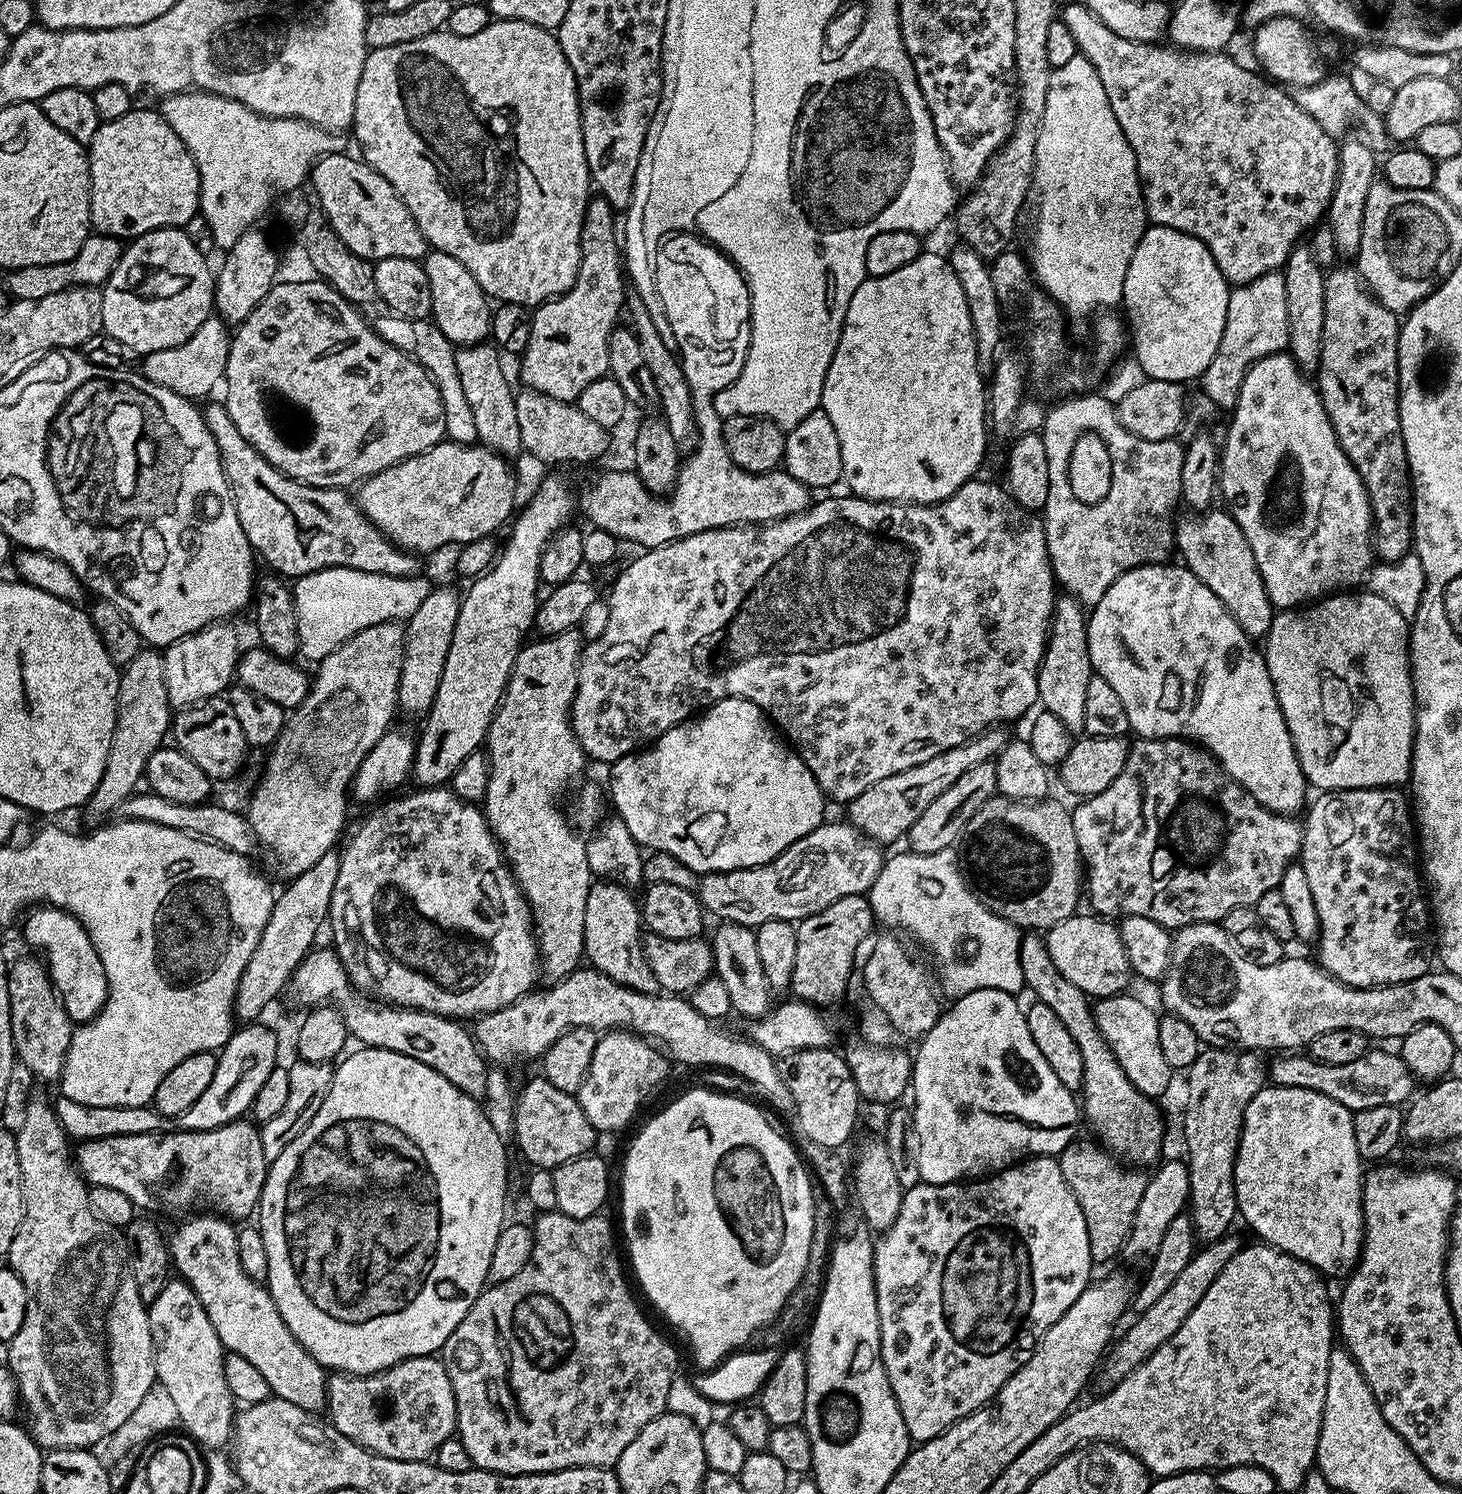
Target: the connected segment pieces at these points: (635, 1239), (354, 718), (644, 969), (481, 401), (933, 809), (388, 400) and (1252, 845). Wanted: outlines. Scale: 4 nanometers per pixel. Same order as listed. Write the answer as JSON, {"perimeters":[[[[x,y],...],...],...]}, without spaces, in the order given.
{"perimeters":[[[[696,1088],[693,1092],[684,1092],[677,1100],[672,1100],[636,1137],[632,1140],[632,1145],[628,1148],[628,1157],[624,1160],[624,1181],[620,1184],[620,1200],[624,1203],[624,1232],[628,1235],[628,1256],[632,1259],[632,1268],[636,1271],[636,1280],[640,1283],[642,1291],[648,1295],[648,1300],[688,1339],[688,1344],[692,1347],[692,1356],[696,1359],[696,1368],[707,1370],[715,1368],[722,1360],[727,1360],[733,1352],[743,1349],[744,1344],[755,1332],[760,1332],[771,1320],[775,1321],[780,1313],[784,1311],[786,1305],[793,1299],[794,1293],[800,1286],[800,1279],[804,1276],[804,1271],[808,1265],[808,1255],[810,1254],[810,1242],[812,1241],[812,1231],[814,1230],[814,1202],[810,1198],[810,1186],[812,1180],[808,1172],[804,1169],[804,1164],[800,1161],[798,1153],[792,1149],[792,1144],[788,1140],[780,1137],[780,1132],[751,1104],[748,1100],[739,1100],[736,1096],[723,1096],[720,1092],[707,1092],[704,1088]]],[[[389,622],[362,630],[322,661],[314,672],[308,694],[299,706],[291,709],[280,737],[270,745],[264,773],[248,800],[246,819],[252,827],[255,843],[264,847],[272,868],[283,878],[310,870],[322,854],[333,851],[341,839],[344,819],[348,816],[352,779],[362,766],[366,754],[389,731],[392,715],[397,715],[398,682],[402,674],[406,628],[403,623]]],[[[611,882],[593,883],[590,894],[586,894],[586,926],[584,927],[584,955],[591,967],[598,969],[606,978],[614,978],[622,986],[630,990],[638,990],[642,994],[657,995],[661,991],[658,978],[654,978],[654,970],[650,970],[650,962],[644,953],[642,939],[642,908],[629,889],[621,884]]],[[[488,342],[456,348],[458,378],[462,381],[466,402],[474,414],[474,427],[478,430],[477,441],[505,458],[513,458],[512,456],[521,455],[522,434],[518,431],[514,388],[508,385],[508,376],[504,373],[504,364],[500,359],[501,353]]],[[[989,762],[982,766],[974,766],[974,770],[966,770],[950,790],[938,794],[930,806],[918,817],[918,822],[910,826],[906,837],[906,844],[909,849],[918,854],[934,854],[938,850],[946,850],[953,847],[963,837],[964,828],[978,814],[978,810],[986,801],[997,795],[996,790],[996,765]]],[[[292,278],[288,288],[277,288],[275,284],[262,298],[262,302],[244,321],[235,329],[228,346],[228,361],[224,371],[224,380],[230,384],[229,398],[227,400],[230,418],[234,418],[234,426],[242,433],[242,438],[266,458],[266,462],[273,464],[278,471],[289,476],[291,480],[301,480],[315,488],[343,488],[351,489],[361,482],[369,480],[374,474],[394,466],[398,462],[417,456],[430,450],[435,444],[445,439],[444,427],[446,418],[442,410],[442,398],[438,394],[438,386],[428,377],[428,372],[412,359],[408,353],[390,346],[360,314],[360,309],[342,298],[337,292],[328,292],[322,288],[318,278],[299,280]]],[[[1183,738],[1137,739],[1129,747],[1126,766],[1122,766],[1122,774],[1118,774],[1118,778],[1114,778],[1114,782],[1110,782],[1110,786],[1106,786],[1102,794],[1081,799],[1077,804],[1080,805],[1071,809],[1074,838],[1078,838],[1080,854],[1086,865],[1086,896],[1087,899],[1088,896],[1092,899],[1091,911],[1104,918],[1150,918],[1150,922],[1158,922],[1160,926],[1169,930],[1179,930],[1192,924],[1219,923],[1230,910],[1256,905],[1262,894],[1279,888],[1282,874],[1286,874],[1289,866],[1299,857],[1300,843],[1304,840],[1299,819],[1262,807],[1237,780],[1230,778],[1227,770],[1216,761],[1216,757],[1207,748],[1201,748],[1199,744]]]]}

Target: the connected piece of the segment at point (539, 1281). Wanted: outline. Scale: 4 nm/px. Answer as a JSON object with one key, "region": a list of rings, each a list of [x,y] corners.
{"region":[[[552,1211],[541,1212],[535,1218],[536,1224],[531,1225],[530,1262],[526,1262],[526,1266],[522,1266],[514,1278],[485,1287],[474,1306],[470,1306],[466,1318],[458,1322],[454,1334],[450,1334],[444,1343],[444,1369],[446,1374],[450,1374],[450,1386],[454,1386],[456,1432],[462,1446],[466,1446],[473,1465],[487,1472],[525,1476],[531,1472],[557,1472],[567,1468],[606,1468],[615,1465],[622,1450],[626,1450],[626,1446],[638,1438],[642,1426],[666,1410],[666,1394],[670,1394],[670,1382],[674,1382],[678,1374],[676,1348],[658,1329],[652,1328],[643,1310],[636,1305],[628,1289],[628,1280],[624,1277],[624,1268],[620,1265],[620,1256],[616,1253],[616,1236],[612,1233],[612,1224],[604,1214],[590,1218],[570,1218],[561,1212]]]}

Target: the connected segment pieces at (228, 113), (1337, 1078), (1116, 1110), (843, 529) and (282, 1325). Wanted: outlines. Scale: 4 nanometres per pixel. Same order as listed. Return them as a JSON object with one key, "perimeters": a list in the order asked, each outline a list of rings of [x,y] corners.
{"perimeters":[[[[189,90],[187,92],[179,92],[177,96],[165,96],[163,97],[162,106],[159,105],[158,111],[163,116],[164,121],[170,125],[174,130],[174,134],[178,134],[178,138],[182,138],[184,145],[188,147],[188,152],[196,159],[196,165],[198,166],[198,174],[200,175],[200,210],[199,215],[204,216],[204,220],[208,223],[208,232],[212,235],[214,243],[220,247],[220,250],[227,250],[234,246],[234,242],[238,242],[238,238],[242,238],[242,234],[249,231],[253,227],[252,224],[264,211],[268,208],[268,203],[272,199],[277,199],[276,192],[284,194],[292,190],[300,190],[300,187],[305,187],[306,181],[309,179],[312,168],[323,157],[334,154],[335,152],[344,152],[346,146],[340,141],[341,137],[334,132],[328,132],[325,128],[319,128],[314,126],[310,122],[305,120],[295,120],[294,118],[270,118],[269,116],[263,116],[258,114],[254,110],[250,110],[246,106],[242,106],[242,102],[237,100],[231,100],[225,96],[219,96],[213,92],[202,92],[199,90]]],[[[1369,1050],[1362,1054],[1362,1058],[1354,1058],[1354,1062],[1346,1062],[1343,1066],[1323,1064],[1311,1054],[1280,1054],[1277,1056],[1280,1057],[1273,1064],[1271,1061],[1266,1068],[1273,1085],[1321,1092],[1326,1094],[1326,1098],[1334,1098],[1334,1102],[1349,1108],[1353,1114],[1362,1110],[1370,1110],[1370,1106],[1403,1105],[1413,1099],[1412,1087],[1417,1087],[1418,1084],[1404,1059],[1395,1051]]],[[[1025,935],[1020,942],[1020,955],[1027,958],[1024,960],[1027,987],[1036,991],[1035,999],[1039,1003],[1050,1006],[1050,1010],[1058,1014],[1058,1019],[1065,1024],[1066,1030],[1070,1030],[1074,1042],[1078,1042],[1084,1071],[1082,1116],[1086,1124],[1088,1120],[1089,1126],[1092,1127],[1091,1135],[1101,1148],[1111,1152],[1125,1165],[1155,1165],[1161,1159],[1160,1151],[1164,1148],[1164,1120],[1156,1109],[1157,1101],[1142,1094],[1134,1086],[1134,1082],[1126,1078],[1126,1070],[1118,1066],[1118,1058],[1114,1058],[1110,1046],[1106,1046],[1096,1025],[1093,1001],[1085,992],[1078,990],[1074,982],[1066,982],[1066,978],[1058,974],[1058,966],[1054,966],[1054,962],[1047,957],[1048,945],[1043,935]]],[[[973,478],[967,480],[960,489],[950,498],[946,498],[941,504],[905,504],[891,500],[863,500],[861,496],[844,494],[841,500],[820,500],[809,506],[805,512],[799,512],[797,516],[788,516],[785,520],[774,520],[770,524],[759,526],[737,526],[735,528],[715,528],[698,534],[690,534],[681,540],[672,540],[663,544],[661,548],[650,548],[641,551],[637,560],[632,560],[620,572],[620,577],[612,584],[612,593],[606,596],[610,608],[610,620],[606,632],[597,640],[589,640],[584,645],[584,652],[580,656],[580,681],[574,694],[572,703],[572,729],[582,746],[585,757],[601,760],[605,766],[611,766],[624,756],[629,756],[657,740],[666,730],[670,730],[675,724],[689,719],[701,710],[708,708],[714,702],[722,698],[737,696],[754,702],[764,712],[765,716],[772,721],[773,725],[782,733],[785,740],[796,753],[806,762],[810,774],[818,782],[818,786],[824,791],[829,801],[844,800],[850,802],[862,794],[874,782],[882,782],[882,778],[890,778],[890,774],[898,774],[902,770],[910,770],[910,766],[918,766],[922,762],[930,762],[934,754],[942,754],[946,750],[954,750],[962,746],[968,740],[973,740],[981,732],[990,728],[1003,725],[1003,720],[1016,720],[1019,716],[1027,717],[1037,707],[1040,695],[1038,694],[1038,676],[1040,674],[1040,663],[1044,661],[1044,649],[1048,647],[1048,633],[1052,626],[1052,618],[1056,611],[1058,599],[1058,585],[1056,576],[1052,572],[1052,563],[1048,557],[1046,546],[1046,534],[1044,533],[1044,521],[1039,515],[1033,514],[1024,508],[1003,487],[991,484],[988,480]]],[[[208,1214],[212,1216],[196,1216],[193,1220],[188,1220],[185,1224],[180,1224],[176,1228],[176,1233],[170,1236],[170,1253],[171,1253],[171,1267],[178,1273],[179,1279],[182,1279],[189,1284],[194,1290],[194,1294],[198,1298],[198,1302],[202,1304],[202,1310],[206,1310],[206,1318],[210,1318],[210,1326],[214,1326],[214,1330],[218,1334],[218,1338],[222,1342],[222,1346],[234,1354],[242,1354],[242,1358],[256,1367],[262,1374],[262,1378],[266,1378],[266,1382],[270,1386],[272,1396],[278,1400],[285,1400],[286,1402],[294,1402],[294,1406],[298,1406],[302,1410],[311,1412],[313,1414],[320,1414],[325,1411],[328,1402],[328,1378],[329,1373],[322,1365],[300,1345],[294,1338],[294,1334],[290,1334],[290,1326],[286,1326],[286,1322],[282,1322],[282,1314],[278,1314],[278,1306],[274,1302],[274,1298],[268,1292],[267,1287],[261,1281],[254,1280],[246,1274],[246,1270],[242,1270],[242,1262],[238,1262],[238,1242],[236,1241],[237,1229],[225,1217],[219,1214]]]]}

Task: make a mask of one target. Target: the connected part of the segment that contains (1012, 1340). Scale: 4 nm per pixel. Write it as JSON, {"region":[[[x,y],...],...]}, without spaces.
{"region":[[[1034,1156],[1025,1158],[1019,1164],[1013,1164],[1010,1168],[1004,1168],[1001,1172],[994,1172],[991,1176],[976,1178],[971,1182],[957,1182],[955,1184],[925,1184],[921,1182],[907,1189],[902,1198],[902,1206],[898,1210],[898,1218],[894,1218],[892,1225],[875,1241],[872,1249],[872,1269],[874,1270],[874,1286],[876,1287],[876,1301],[878,1302],[880,1357],[884,1363],[886,1378],[890,1382],[890,1390],[898,1402],[898,1410],[902,1410],[902,1422],[906,1422],[906,1430],[913,1441],[923,1442],[934,1438],[945,1432],[954,1422],[966,1418],[971,1412],[977,1412],[985,1404],[991,1404],[998,1394],[998,1390],[1002,1390],[1004,1383],[1032,1357],[1036,1344],[1046,1334],[1046,1330],[1050,1330],[1050,1326],[1054,1326],[1054,1322],[1058,1322],[1058,1318],[1062,1318],[1062,1314],[1066,1314],[1066,1310],[1070,1310],[1070,1306],[1074,1306],[1074,1302],[1078,1302],[1078,1294],[1082,1294],[1082,1290],[1086,1290],[1093,1279],[1092,1268],[1094,1269],[1094,1261],[1090,1254],[1090,1234],[1086,1234],[1086,1218],[1082,1218],[1082,1206],[1078,1206],[1078,1198],[1074,1198],[1074,1194],[1066,1186],[1066,1178],[1062,1178],[1059,1159],[1051,1156]]]}

